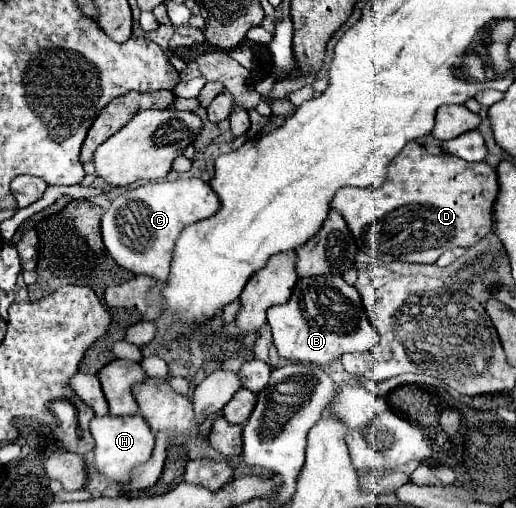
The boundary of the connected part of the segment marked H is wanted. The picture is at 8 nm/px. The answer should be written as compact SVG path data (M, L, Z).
M141 415L95 417L91 421L91 435L95 439L95 459L93 459L95 469L115 485L123 485L123 487L135 479L133 469L139 467L139 463L147 463L151 459L153 445L155 445L155 435L151 433L151 429L147 429L147 423L143 421Z

